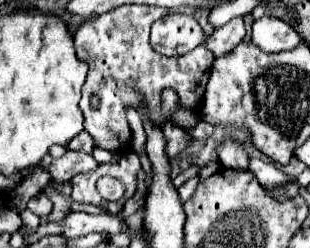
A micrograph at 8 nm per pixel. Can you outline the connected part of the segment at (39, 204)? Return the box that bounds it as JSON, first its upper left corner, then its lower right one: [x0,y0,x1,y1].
[27,193,53,217]

